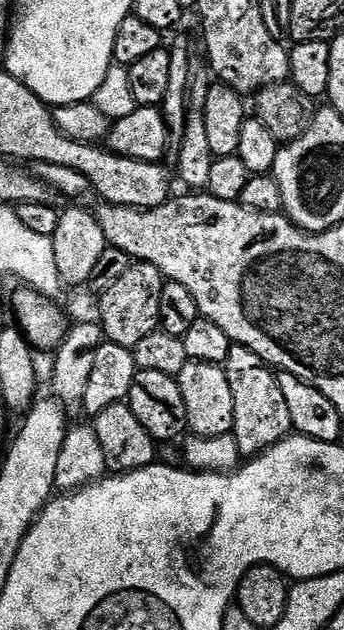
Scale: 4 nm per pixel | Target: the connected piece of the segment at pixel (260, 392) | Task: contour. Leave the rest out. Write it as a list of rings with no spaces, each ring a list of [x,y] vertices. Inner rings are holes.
[[[231,345],[228,360],[225,362],[228,385],[232,387],[232,396],[236,400],[236,420],[233,436],[243,459],[256,458],[292,434],[292,412],[280,392],[278,374],[267,366],[256,352],[243,346]]]

